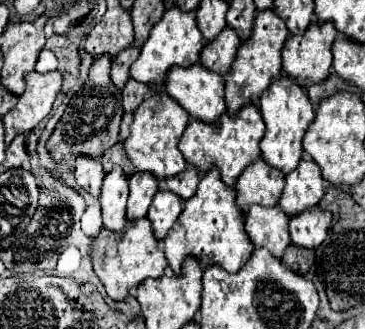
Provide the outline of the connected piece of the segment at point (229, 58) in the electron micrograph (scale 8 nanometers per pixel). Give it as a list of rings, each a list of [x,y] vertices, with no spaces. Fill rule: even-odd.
[[[225,27],[223,35],[219,35],[219,39],[215,39],[215,43],[209,43],[207,47],[203,47],[201,65],[205,69],[215,71],[221,77],[225,77],[235,61],[239,45],[241,43],[239,43],[239,39],[235,39],[235,31]]]

